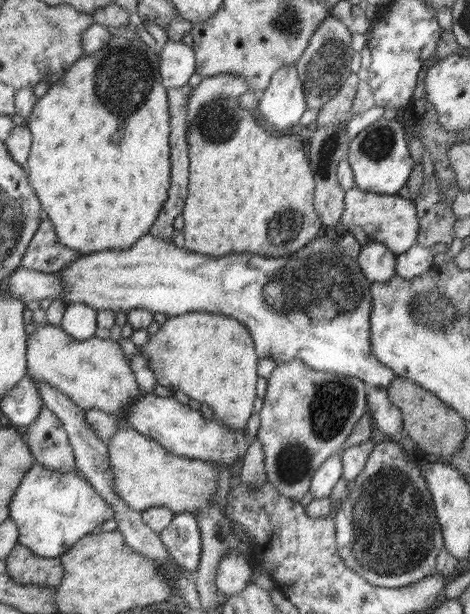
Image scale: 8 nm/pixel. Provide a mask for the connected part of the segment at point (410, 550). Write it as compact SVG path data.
M397 439L381 442L370 452L347 500L334 516L334 523L335 544L343 562L372 585L400 589L436 572L436 558L444 549L444 539L431 491L427 488L425 477L421 475L421 469L408 460Z

